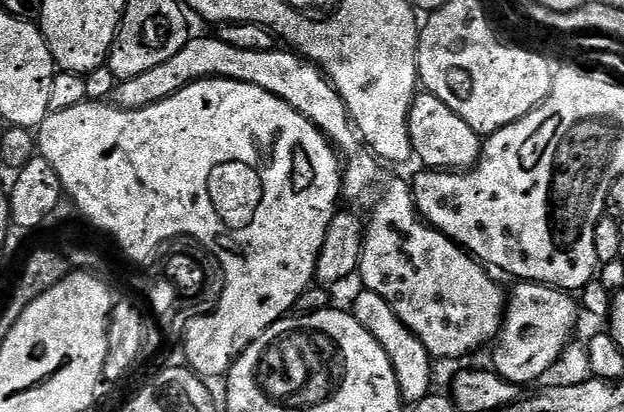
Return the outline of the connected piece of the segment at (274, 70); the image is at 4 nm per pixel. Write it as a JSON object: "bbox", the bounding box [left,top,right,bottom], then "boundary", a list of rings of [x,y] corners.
{"bbox":[113,37,505,360],"boundary":[[[191,37],[181,49],[181,53],[169,57],[165,65],[157,65],[157,69],[149,69],[149,73],[137,73],[137,77],[116,82],[113,103],[128,113],[134,113],[137,109],[145,109],[157,101],[168,99],[173,93],[185,89],[189,84],[208,77],[252,83],[281,97],[281,101],[297,109],[297,113],[305,116],[320,133],[326,135],[337,148],[338,154],[345,157],[342,198],[352,199],[355,203],[361,202],[362,199],[371,203],[375,199],[371,220],[368,218],[365,223],[363,252],[357,272],[358,278],[363,278],[362,286],[368,291],[377,293],[377,297],[385,297],[385,301],[389,301],[397,317],[401,317],[401,321],[415,334],[417,341],[425,345],[432,360],[459,359],[462,355],[485,346],[487,342],[490,344],[502,331],[505,320],[505,291],[503,295],[498,281],[494,279],[496,276],[448,235],[442,235],[440,231],[436,231],[420,219],[419,212],[415,209],[415,199],[411,196],[411,183],[387,175],[388,168],[372,155],[370,150],[365,149],[359,132],[351,122],[351,114],[347,111],[345,101],[341,101],[337,89],[327,80],[327,76],[315,64],[307,62],[302,55],[290,49],[279,50],[237,49],[237,45],[229,45],[218,37],[212,39]]]}

